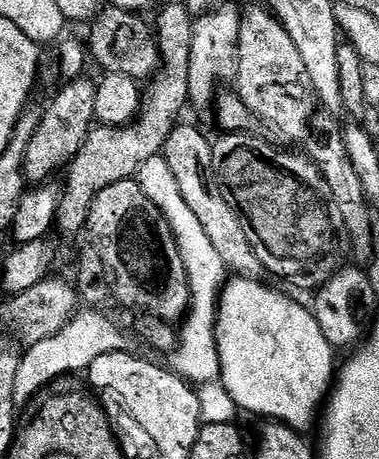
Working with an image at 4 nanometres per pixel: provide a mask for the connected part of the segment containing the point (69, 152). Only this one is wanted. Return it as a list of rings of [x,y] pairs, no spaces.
[[[74,78],[41,115],[40,125],[28,144],[24,171],[26,180],[40,185],[55,177],[55,173],[68,168],[80,151],[95,123],[96,84],[85,79]]]

